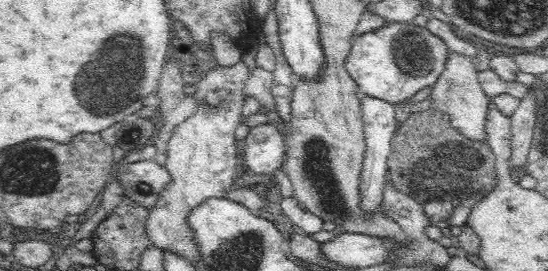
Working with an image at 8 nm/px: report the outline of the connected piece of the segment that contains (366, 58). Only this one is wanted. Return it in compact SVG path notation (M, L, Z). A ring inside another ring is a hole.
M391 21L374 31L353 36L350 43L352 48L344 58L344 66L356 83L356 88L368 96L393 105L402 103L435 82L450 52L440 37L413 22Z

